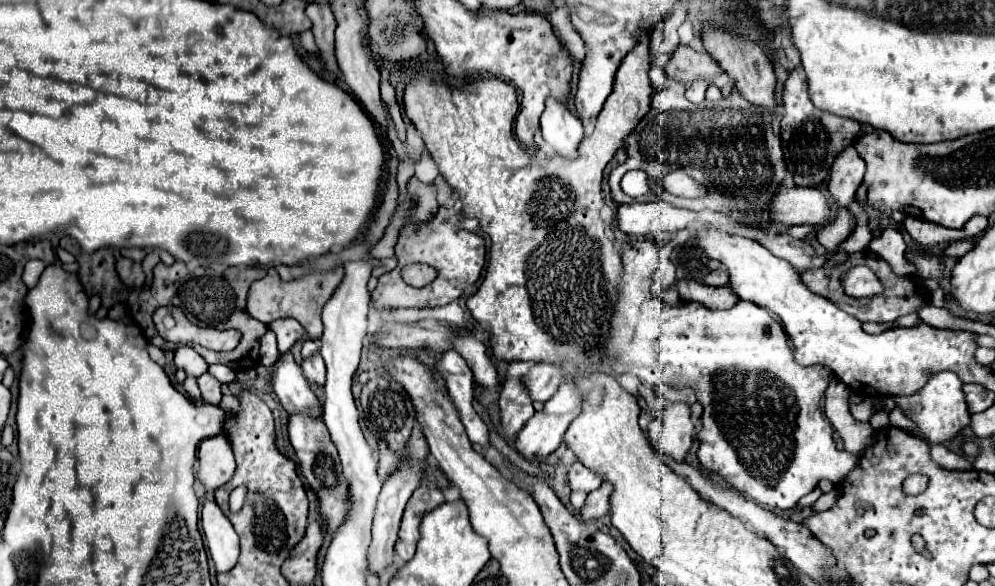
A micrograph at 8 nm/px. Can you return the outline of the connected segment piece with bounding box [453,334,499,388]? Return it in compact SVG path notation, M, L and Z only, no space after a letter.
M463 334L461 338L457 336L453 342L453 348L467 360L469 368L473 370L475 382L483 388L497 388L499 386L499 374L497 368L485 348L479 340L475 340L471 334Z

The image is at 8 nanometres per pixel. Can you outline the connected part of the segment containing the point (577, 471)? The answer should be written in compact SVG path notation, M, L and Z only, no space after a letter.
M575 462L571 466L571 470L569 470L569 486L571 486L571 490L591 492L599 484L603 484L603 476L601 474L595 474L593 470L587 470L587 466L583 466L581 462Z

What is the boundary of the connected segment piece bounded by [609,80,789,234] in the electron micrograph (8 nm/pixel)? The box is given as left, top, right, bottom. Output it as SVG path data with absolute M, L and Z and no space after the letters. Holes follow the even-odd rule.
M669 80L655 90L651 112L625 138L627 160L613 168L609 176L613 198L619 204L665 200L677 208L689 210L733 208L735 212L739 212L739 220L747 228L751 228L751 232L777 234L777 230L789 230L789 226L773 222L767 216L767 206L779 192L779 186L785 178L777 118L763 106L743 100L739 90L733 90L729 98L713 104L707 100L703 104L691 104L685 98L685 90L685 84L679 84L675 80ZM629 170L643 170L653 182L657 182L663 174L669 174L671 170L685 170L699 184L707 186L707 194L703 198L685 200L671 196L669 192L661 192L661 188L657 186L653 196L635 200L627 196L619 186L623 174Z

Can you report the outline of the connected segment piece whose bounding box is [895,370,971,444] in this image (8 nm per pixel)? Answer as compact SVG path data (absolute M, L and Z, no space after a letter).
M939 372L933 378L929 378L927 386L923 386L923 390L919 390L913 396L897 396L895 402L897 406L915 420L915 424L919 426L919 430L929 438L931 444L941 444L945 440L951 440L963 426L969 424L969 410L967 410L967 402L965 402L965 394L963 394L963 382L959 380L959 376L955 372Z

